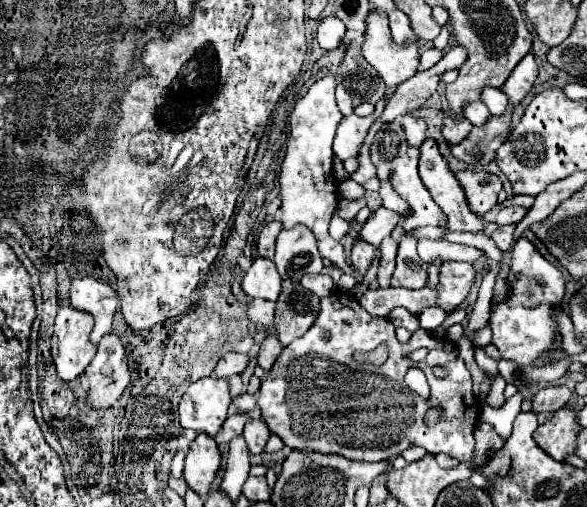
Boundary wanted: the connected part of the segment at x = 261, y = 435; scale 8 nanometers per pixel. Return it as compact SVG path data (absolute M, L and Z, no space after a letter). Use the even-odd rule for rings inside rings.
M251 419L247 425L245 425L245 431L243 431L243 437L247 441L247 447L253 455L257 453L263 453L265 449L265 443L269 439L269 429L267 425L263 423L263 419Z

